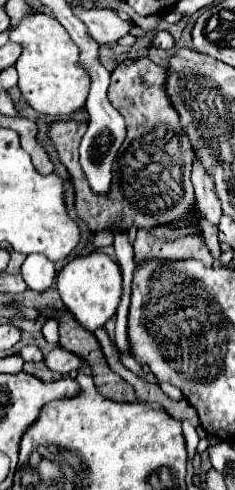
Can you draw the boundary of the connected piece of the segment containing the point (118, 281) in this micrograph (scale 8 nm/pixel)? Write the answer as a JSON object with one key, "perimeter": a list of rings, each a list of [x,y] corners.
{"perimeter":[[[96,251],[96,253],[78,257],[70,261],[68,265],[64,265],[58,273],[56,287],[58,287],[58,293],[64,305],[74,313],[78,323],[94,333],[94,329],[104,327],[106,321],[110,321],[116,315],[116,309],[122,297],[122,275],[120,275],[120,267],[116,261]]]}

